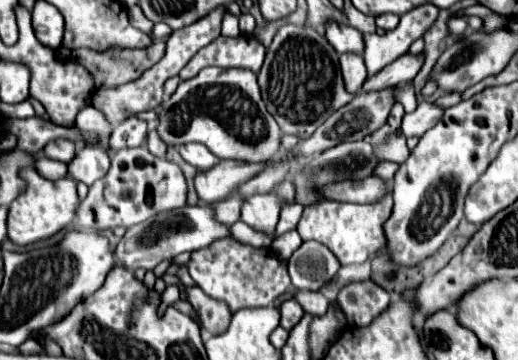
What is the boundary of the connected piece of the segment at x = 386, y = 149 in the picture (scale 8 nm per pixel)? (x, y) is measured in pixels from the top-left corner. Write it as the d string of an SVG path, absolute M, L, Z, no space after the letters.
M396 103L386 119L386 123L366 135L364 141L372 143L376 149L378 149L378 155L384 159L384 161L396 161L396 163L402 163L408 159L410 151L406 147L406 139L404 137L396 137L396 131L400 129L400 123L402 123L402 117L404 117L404 109L400 103Z

